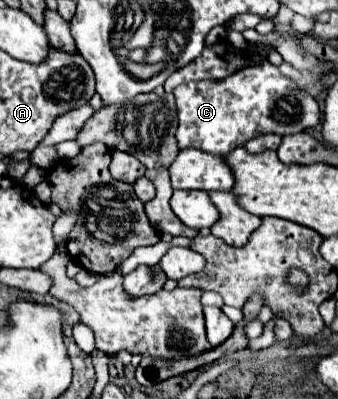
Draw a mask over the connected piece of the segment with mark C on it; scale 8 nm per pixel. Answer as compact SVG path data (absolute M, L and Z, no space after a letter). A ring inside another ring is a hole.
M262 61L254 67L246 67L236 71L234 75L222 79L222 81L190 81L184 85L178 85L174 89L176 105L178 105L178 147L196 147L206 153L214 155L228 155L236 147L246 145L256 135L276 133L280 137L306 131L308 127L316 127L320 123L320 105L318 101L308 95L304 89L298 89L294 81L284 77L278 67L274 67L270 61Z

